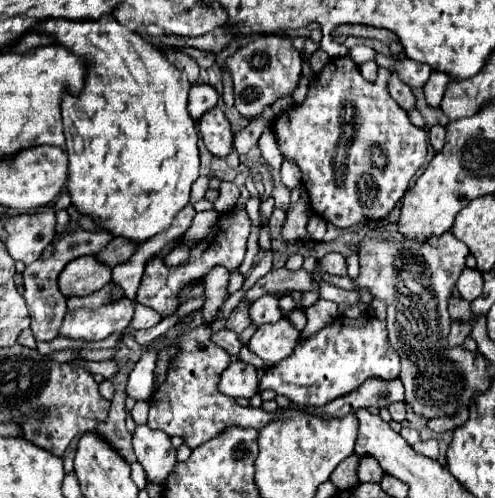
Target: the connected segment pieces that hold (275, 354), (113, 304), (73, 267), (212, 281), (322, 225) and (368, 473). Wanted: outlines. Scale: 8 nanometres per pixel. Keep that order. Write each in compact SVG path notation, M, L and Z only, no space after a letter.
M281 318L275 324L261 326L253 334L247 346L263 362L277 364L293 352L297 340L299 340L299 330L295 330L287 318Z
M121 298L121 300L111 300L109 304L95 310L75 310L65 316L61 334L71 338L71 340L101 340L107 338L113 332L123 332L131 318L133 318L133 308L135 302L131 298Z
M81 256L67 264L59 274L59 290L65 298L89 296L101 290L111 280L111 268L101 264L95 256Z
M223 266L213 268L205 280L205 294L207 294L207 302L203 306L203 324L211 324L215 320L215 312L221 308L221 304L227 300L229 292L227 292L227 282L229 282L229 270Z
M313 216L311 220L309 220L309 232L311 232L311 236L313 238L323 238L325 236L325 228L327 228L327 222L321 218L321 216Z
M361 458L359 460L359 480L361 482L379 482L383 476L385 476L385 472L377 464L375 458Z

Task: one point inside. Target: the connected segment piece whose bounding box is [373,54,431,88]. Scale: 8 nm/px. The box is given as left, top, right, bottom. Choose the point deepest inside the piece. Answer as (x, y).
(415, 74)

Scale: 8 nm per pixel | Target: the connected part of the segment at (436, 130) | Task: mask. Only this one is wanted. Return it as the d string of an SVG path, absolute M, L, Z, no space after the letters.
M433 126L433 128L429 130L429 142L431 142L431 146L435 148L435 152L441 152L441 148L443 148L443 144L445 144L445 128Z

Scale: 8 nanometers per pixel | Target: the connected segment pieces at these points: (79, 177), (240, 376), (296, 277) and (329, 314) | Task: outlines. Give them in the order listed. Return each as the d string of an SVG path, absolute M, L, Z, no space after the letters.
M115 18L89 22L65 19L45 20L37 32L55 36L59 44L75 54L85 56L89 64L87 82L79 96L63 96L65 150L69 154L67 192L79 214L91 216L99 230L121 236L137 244L165 230L175 214L189 202L191 184L199 178L197 132L187 112L189 80L179 72L159 48L151 46L139 34L129 32Z
M241 360L231 362L219 380L219 392L231 398L253 398L259 390L257 368Z
M275 268L269 274L265 274L263 278L259 278L255 282L253 288L249 288L243 296L245 302L255 302L259 296L265 294L273 294L273 296L285 296L291 292L317 292L315 284L309 278L309 272L305 272L303 268L297 272L289 272L287 268Z
M319 299L313 306L306 309L307 324L301 332L301 337L306 339L330 324L339 317L338 305L334 302Z

